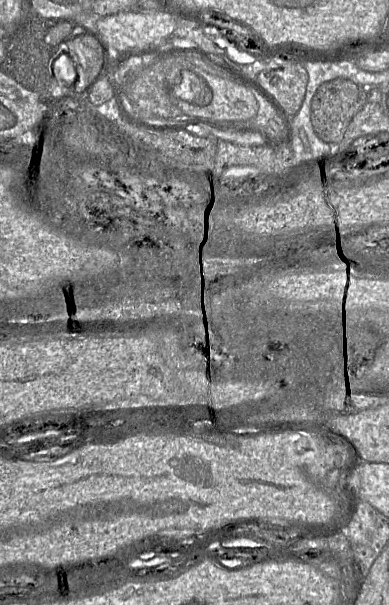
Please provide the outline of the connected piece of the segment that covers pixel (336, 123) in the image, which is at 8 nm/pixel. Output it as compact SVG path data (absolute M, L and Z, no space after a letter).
M350 79L322 83L311 103L316 134L326 142L340 142L352 118L368 101L368 87Z

